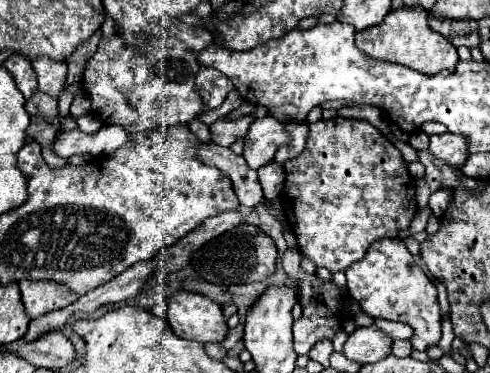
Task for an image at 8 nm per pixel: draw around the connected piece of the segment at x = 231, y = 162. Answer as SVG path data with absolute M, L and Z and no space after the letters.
M206 142L198 148L198 158L204 164L216 166L224 176L228 176L240 204L254 208L262 200L262 188L256 170L248 168L244 158L236 156L230 148L222 148Z

